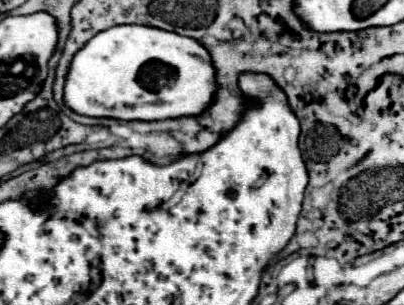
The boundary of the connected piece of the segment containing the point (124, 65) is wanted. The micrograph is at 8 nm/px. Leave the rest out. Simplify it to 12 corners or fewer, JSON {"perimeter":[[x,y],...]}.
{"perimeter":[[147,25],[97,33],[65,105],[123,121],[197,117],[209,51]]}

